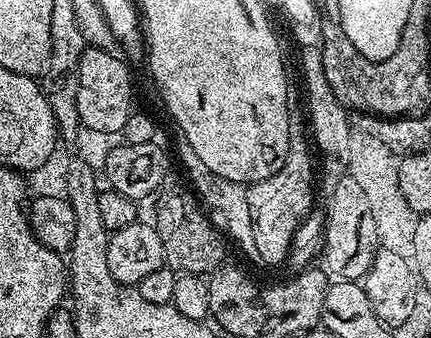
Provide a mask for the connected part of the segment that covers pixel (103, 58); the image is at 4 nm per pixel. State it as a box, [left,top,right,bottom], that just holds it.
[79,46,135,133]

